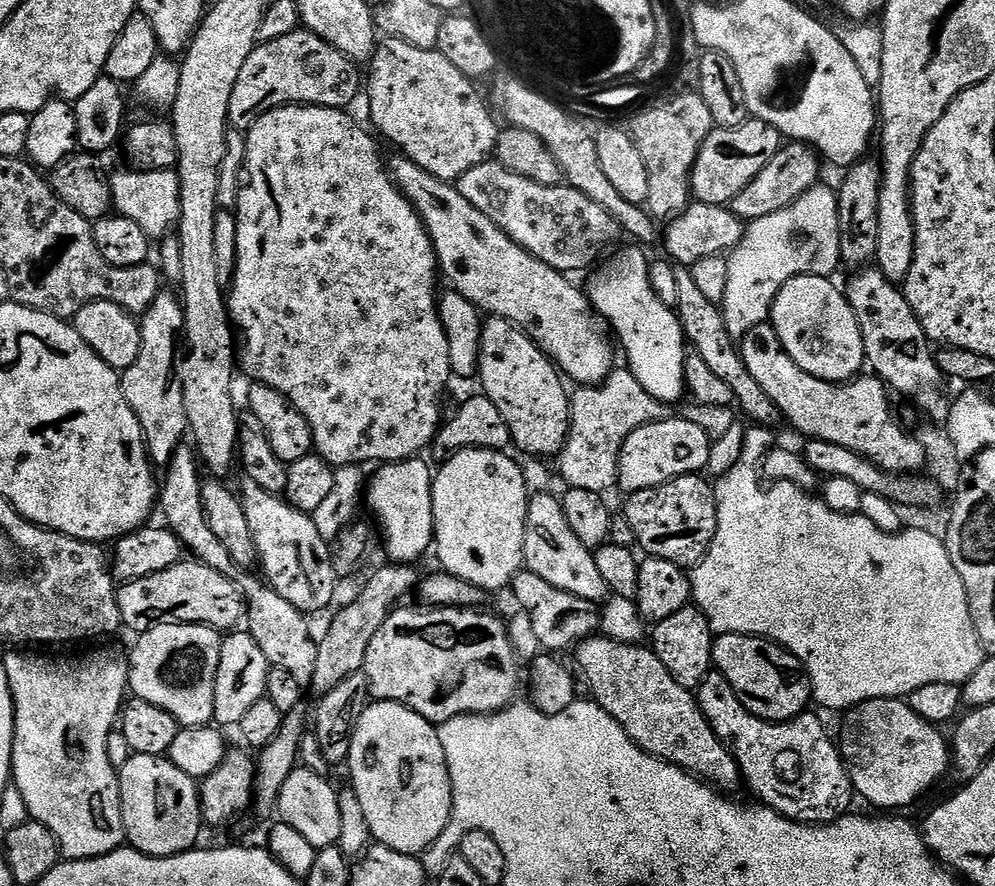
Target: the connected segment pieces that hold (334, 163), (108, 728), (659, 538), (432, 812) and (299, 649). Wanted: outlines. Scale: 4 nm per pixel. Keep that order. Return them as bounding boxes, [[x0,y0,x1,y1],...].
[[226,104,453,469],[2,650,129,860],[622,474,718,570],[346,700,452,857],[158,446,318,689]]

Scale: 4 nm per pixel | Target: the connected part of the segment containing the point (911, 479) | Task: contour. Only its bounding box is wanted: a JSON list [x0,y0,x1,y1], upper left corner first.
[803,440,946,509]

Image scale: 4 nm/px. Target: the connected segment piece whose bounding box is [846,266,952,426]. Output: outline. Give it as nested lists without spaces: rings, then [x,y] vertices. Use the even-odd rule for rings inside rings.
[[[875,266],[861,267],[851,276],[846,295],[854,310],[854,318],[858,318],[867,367],[895,395],[897,392],[905,396],[922,415],[929,416],[938,424],[936,426],[944,426],[952,408],[950,396],[944,393],[946,377],[936,365],[933,345],[922,330],[922,322],[918,322],[910,302],[904,297],[903,287],[890,282],[890,278]]]

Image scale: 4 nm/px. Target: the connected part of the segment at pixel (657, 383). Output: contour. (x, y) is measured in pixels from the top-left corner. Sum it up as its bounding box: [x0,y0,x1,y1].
[586,246,686,406]

